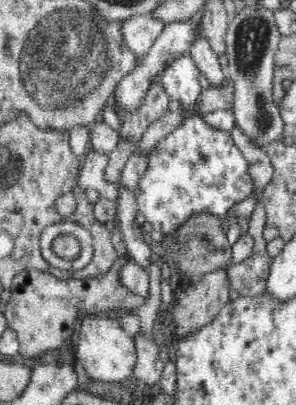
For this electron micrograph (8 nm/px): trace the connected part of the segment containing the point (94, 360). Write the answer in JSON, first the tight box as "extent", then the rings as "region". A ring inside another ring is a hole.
{"extent":[74,317,136,384],"region":[[[118,317],[88,318],[80,328],[80,342],[74,346],[74,356],[79,366],[86,371],[87,377],[94,383],[123,384],[133,376],[136,368],[135,342],[129,337],[128,332],[122,330]]]}

